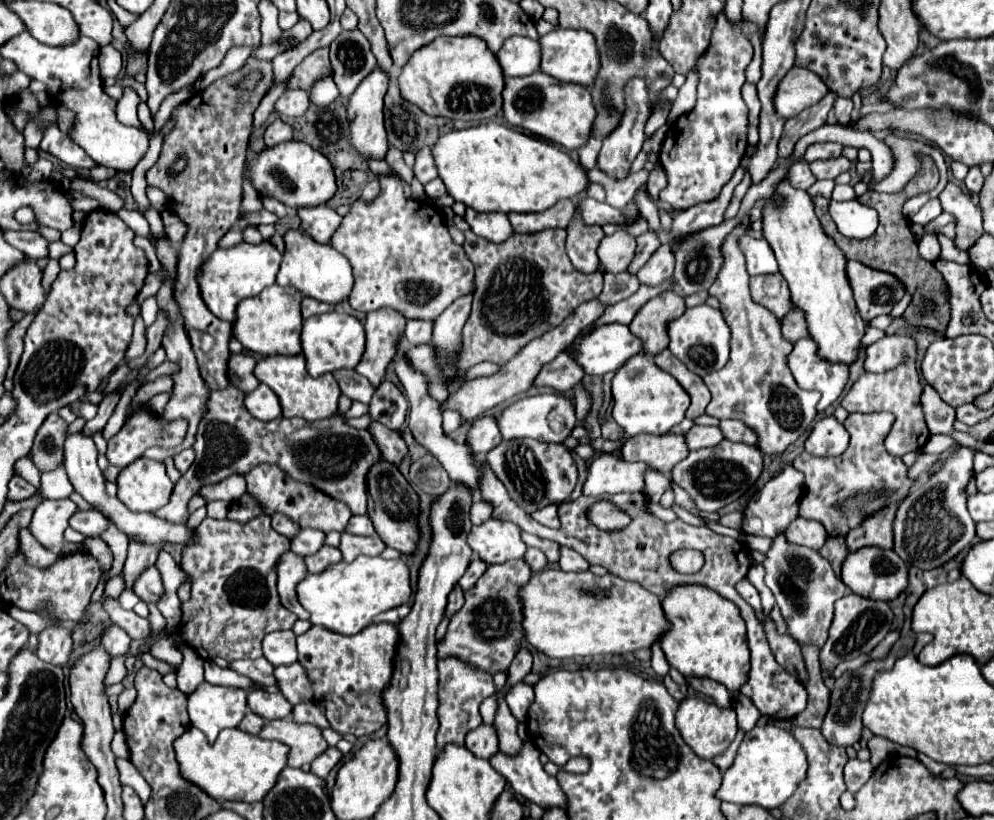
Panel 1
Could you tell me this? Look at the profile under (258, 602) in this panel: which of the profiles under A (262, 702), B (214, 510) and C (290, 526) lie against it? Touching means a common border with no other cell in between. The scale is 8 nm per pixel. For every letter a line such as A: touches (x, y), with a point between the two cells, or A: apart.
A: apart
B: touches (215, 518)
C: touches (279, 531)

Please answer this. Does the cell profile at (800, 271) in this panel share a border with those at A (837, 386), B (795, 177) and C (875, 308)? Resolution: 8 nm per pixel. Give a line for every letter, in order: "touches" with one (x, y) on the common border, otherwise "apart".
A: touches (825, 359)
B: touches (795, 187)
C: touches (853, 295)

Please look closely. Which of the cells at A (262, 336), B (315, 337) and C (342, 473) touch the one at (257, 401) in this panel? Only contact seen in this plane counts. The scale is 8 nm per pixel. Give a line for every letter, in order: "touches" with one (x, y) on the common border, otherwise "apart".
A: apart
B: apart
C: touches (253, 415)

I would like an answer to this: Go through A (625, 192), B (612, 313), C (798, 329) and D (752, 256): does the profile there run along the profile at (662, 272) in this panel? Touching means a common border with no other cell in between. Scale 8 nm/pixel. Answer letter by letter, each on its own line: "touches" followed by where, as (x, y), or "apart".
A: apart
B: touches (657, 285)
C: apart
D: apart

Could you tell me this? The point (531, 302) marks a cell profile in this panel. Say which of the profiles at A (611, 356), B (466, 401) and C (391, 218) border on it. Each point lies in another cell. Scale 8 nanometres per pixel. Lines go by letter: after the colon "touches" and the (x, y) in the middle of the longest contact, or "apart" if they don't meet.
A: apart
B: touches (549, 330)
C: touches (472, 265)

